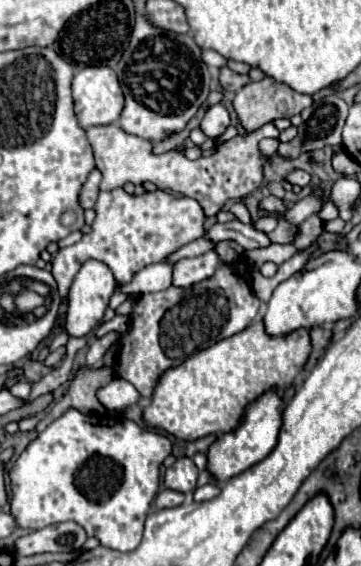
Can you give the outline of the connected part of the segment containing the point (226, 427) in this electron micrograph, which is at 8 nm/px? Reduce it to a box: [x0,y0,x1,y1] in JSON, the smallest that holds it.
[144,319,312,441]

